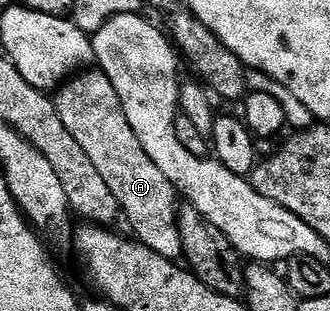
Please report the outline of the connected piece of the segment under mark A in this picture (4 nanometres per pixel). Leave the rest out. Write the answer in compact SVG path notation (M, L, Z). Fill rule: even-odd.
M86 69L56 88L55 102L59 121L67 125L67 133L79 141L79 149L87 153L107 189L115 193L115 201L119 201L129 222L132 238L147 245L147 249L155 249L159 257L180 260L181 238L177 228L179 196L171 181L167 181L156 167L155 161L143 153L143 145L139 145L139 137L135 137L135 129L131 129L127 121L127 113L123 113L115 85L111 85L99 69Z

